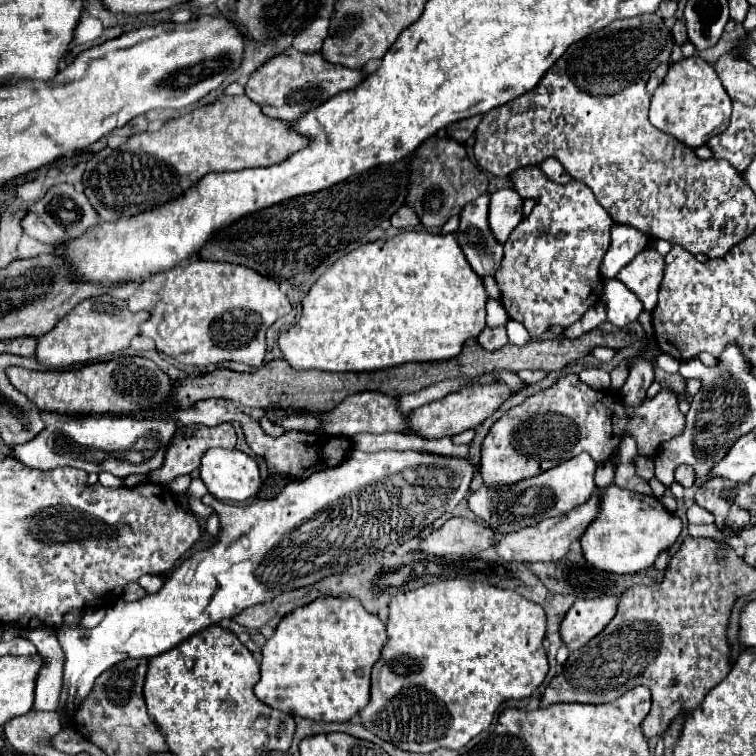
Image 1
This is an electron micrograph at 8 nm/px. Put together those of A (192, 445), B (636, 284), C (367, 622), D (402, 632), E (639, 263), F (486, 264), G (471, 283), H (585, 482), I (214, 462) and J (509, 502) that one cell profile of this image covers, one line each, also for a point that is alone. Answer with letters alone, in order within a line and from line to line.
A
B E
C
D
F
G
H J
I

